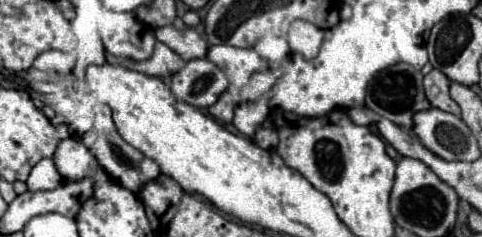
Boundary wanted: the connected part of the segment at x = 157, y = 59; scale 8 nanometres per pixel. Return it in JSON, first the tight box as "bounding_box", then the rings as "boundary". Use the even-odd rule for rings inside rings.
{"bounding_box":[122,42,186,78],"boundary":[[[160,42],[156,44],[154,54],[148,60],[132,60],[132,58],[122,60],[122,66],[130,70],[138,70],[148,76],[158,76],[158,78],[168,78],[176,74],[184,64],[186,62],[174,50],[170,50],[166,44],[160,44]]]}

